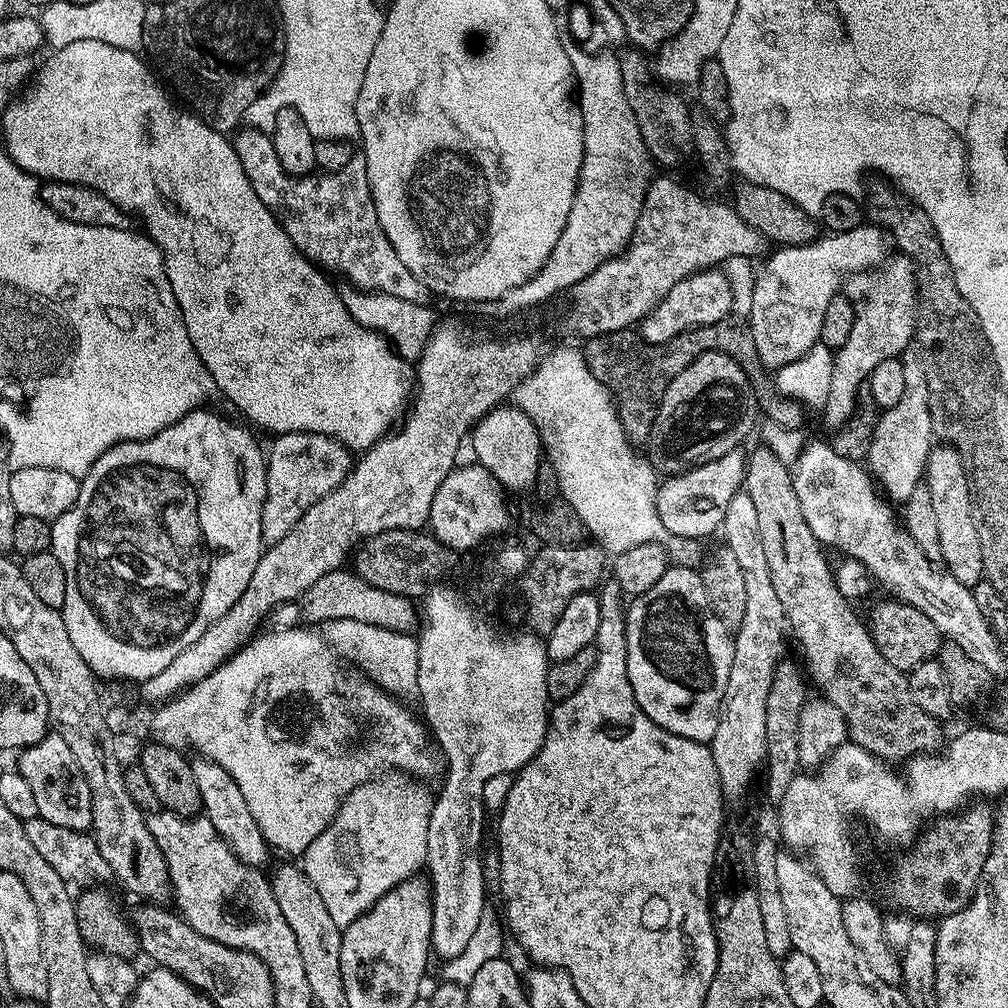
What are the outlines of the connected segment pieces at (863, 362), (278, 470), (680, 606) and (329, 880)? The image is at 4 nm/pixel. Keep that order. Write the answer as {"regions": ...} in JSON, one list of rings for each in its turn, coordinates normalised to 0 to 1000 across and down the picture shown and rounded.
{"regions":[[[[889,252],[872,266],[859,270],[846,270],[836,279],[835,293],[843,296],[847,304],[847,323],[839,343],[828,346],[823,391],[815,406],[817,417],[830,427],[844,414],[850,404],[852,383],[860,378],[864,369],[879,356],[896,354],[906,340],[911,309],[911,283],[905,257]]],[[[283,429],[275,432],[274,437],[264,448],[264,459],[266,469],[264,470],[264,498],[260,502],[260,534],[263,541],[269,542],[275,540],[288,526],[292,526],[292,518],[312,502],[323,490],[327,490],[334,484],[339,477],[345,473],[351,461],[350,449],[342,440],[337,440],[331,435],[312,431],[311,429]]],[[[665,562],[641,589],[630,592],[622,600],[621,661],[625,681],[633,700],[648,716],[670,730],[702,738],[708,732],[714,715],[714,697],[718,694],[724,661],[728,657],[728,631],[706,607],[698,584],[698,573],[687,563]]],[[[381,768],[350,782],[346,790],[337,795],[337,803],[327,819],[323,819],[323,823],[319,823],[319,827],[315,827],[315,831],[312,831],[300,846],[301,863],[308,875],[312,875],[312,883],[319,887],[327,911],[331,911],[337,922],[344,921],[347,915],[367,904],[387,882],[401,873],[410,872],[416,866],[413,864],[422,860],[431,790],[417,778],[420,777],[416,773],[404,768]]]]}

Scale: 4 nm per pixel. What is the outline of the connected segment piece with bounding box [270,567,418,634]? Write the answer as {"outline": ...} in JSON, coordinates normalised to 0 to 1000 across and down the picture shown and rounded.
{"outline":[[[336,563],[330,567],[319,569],[319,573],[315,573],[315,577],[312,577],[312,581],[304,585],[296,598],[281,599],[273,603],[268,612],[269,618],[274,618],[271,620],[275,624],[295,622],[299,618],[299,607],[303,615],[301,618],[306,621],[321,621],[327,615],[353,615],[356,619],[370,619],[373,623],[382,623],[394,629],[409,629],[414,626],[415,603],[408,594],[365,580],[349,565],[341,566],[340,563]]]}

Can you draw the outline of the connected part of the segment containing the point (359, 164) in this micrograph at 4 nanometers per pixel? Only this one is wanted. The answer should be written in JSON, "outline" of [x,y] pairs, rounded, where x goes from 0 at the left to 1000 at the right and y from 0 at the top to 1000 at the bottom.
{"outline":[[[239,126],[233,132],[232,142],[244,177],[248,177],[263,204],[273,210],[300,254],[305,254],[314,264],[320,263],[326,271],[342,274],[345,277],[342,279],[350,286],[391,292],[391,296],[403,296],[403,300],[412,302],[422,297],[420,281],[399,264],[399,256],[395,256],[375,220],[360,154],[350,153],[332,169],[318,170],[321,171],[318,175],[302,173],[291,177],[278,163],[278,154],[272,149],[265,130]]]}

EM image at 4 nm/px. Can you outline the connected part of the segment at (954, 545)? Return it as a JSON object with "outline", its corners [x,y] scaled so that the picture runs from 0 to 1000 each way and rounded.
{"outline":[[[930,439],[921,451],[917,463],[916,479],[923,486],[923,495],[927,501],[927,511],[931,521],[931,542],[936,563],[954,581],[965,583],[970,576],[977,574],[974,558],[974,538],[970,538],[968,509],[964,507],[964,491],[960,481],[958,462],[954,450],[942,440]]]}

